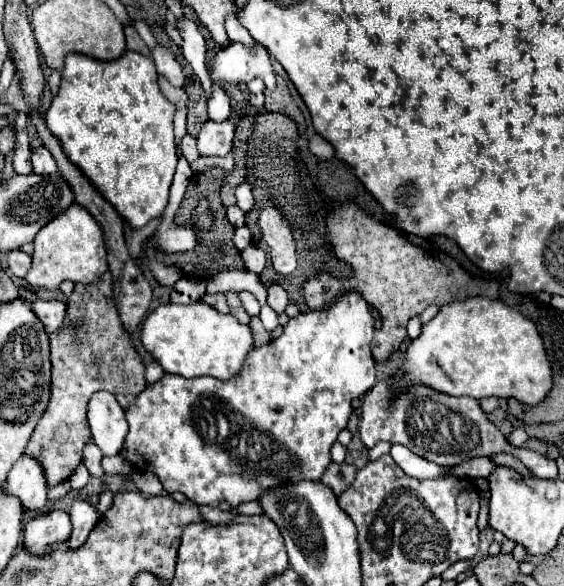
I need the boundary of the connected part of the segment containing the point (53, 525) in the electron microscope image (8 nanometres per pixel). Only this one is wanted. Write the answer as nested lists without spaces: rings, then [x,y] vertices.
[[[51,511],[47,515],[37,515],[25,523],[23,545],[35,555],[45,555],[49,545],[63,541],[71,535],[71,517],[67,511]]]

